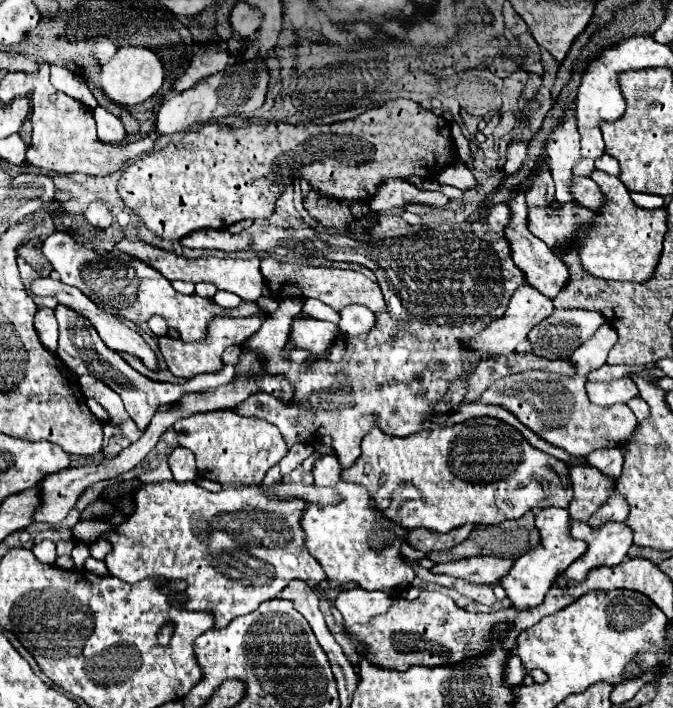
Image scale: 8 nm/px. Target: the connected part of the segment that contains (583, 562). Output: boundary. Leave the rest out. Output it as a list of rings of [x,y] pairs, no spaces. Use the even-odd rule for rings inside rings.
[[[572,519],[570,535],[574,539],[586,541],[588,545],[586,553],[560,573],[564,575],[564,579],[576,579],[576,583],[582,583],[588,577],[588,571],[600,565],[622,563],[632,545],[632,529],[624,523],[604,523],[598,529],[594,529],[584,521]]]

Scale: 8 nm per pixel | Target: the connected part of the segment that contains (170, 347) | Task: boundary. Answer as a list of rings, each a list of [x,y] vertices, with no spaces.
[[[266,315],[260,317],[248,317],[248,319],[230,319],[230,317],[218,317],[208,325],[208,337],[202,343],[182,343],[180,339],[170,339],[170,337],[162,337],[160,339],[160,351],[166,359],[168,369],[175,376],[185,379],[191,379],[198,373],[212,373],[218,371],[220,367],[224,367],[222,363],[222,353],[226,347],[234,345],[234,343],[242,343],[244,339],[248,339],[252,333],[256,333],[262,325],[262,321],[266,319]]]

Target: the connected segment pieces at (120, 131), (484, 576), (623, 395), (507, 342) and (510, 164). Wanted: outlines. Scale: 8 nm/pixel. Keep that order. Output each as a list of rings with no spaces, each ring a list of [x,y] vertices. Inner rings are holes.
[[[96,107],[94,109],[94,119],[96,119],[96,125],[98,125],[100,141],[114,143],[114,145],[124,145],[126,131],[124,131],[122,121],[116,115],[106,111],[104,107]]]
[[[470,557],[460,561],[436,563],[430,571],[460,577],[468,583],[496,583],[508,573],[512,563],[514,563],[512,559],[500,557]]]
[[[622,377],[618,381],[610,381],[610,383],[588,383],[586,391],[588,391],[590,401],[600,407],[628,403],[630,399],[640,397],[640,393],[636,391],[636,385],[632,383],[630,377]]]
[[[530,283],[518,287],[518,289],[514,291],[512,299],[510,299],[510,305],[508,305],[506,313],[504,313],[500,319],[492,321],[492,323],[490,323],[482,333],[478,333],[472,341],[468,341],[466,347],[468,347],[468,349],[474,349],[476,353],[466,355],[466,359],[464,359],[464,369],[466,369],[466,371],[472,371],[472,363],[476,363],[476,359],[480,359],[482,355],[506,355],[506,353],[512,353],[512,351],[516,349],[516,345],[522,343],[522,341],[528,337],[530,329],[536,327],[542,319],[546,319],[552,311],[554,311],[552,299],[546,297],[546,295],[542,295],[540,291],[536,291],[536,287],[532,287]]]
[[[512,143],[510,147],[508,147],[508,155],[506,155],[506,165],[504,165],[504,173],[506,175],[516,175],[520,169],[522,169],[522,165],[524,165],[524,161],[526,161],[526,145],[524,143]]]

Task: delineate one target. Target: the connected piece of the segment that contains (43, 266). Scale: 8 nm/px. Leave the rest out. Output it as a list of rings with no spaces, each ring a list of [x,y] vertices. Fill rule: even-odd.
[[[30,239],[28,243],[24,243],[24,245],[18,247],[18,255],[20,255],[28,265],[32,265],[34,269],[38,269],[42,277],[46,277],[46,275],[50,275],[52,267],[50,267],[50,263],[46,261],[46,257],[42,255],[40,247],[42,247],[42,241],[40,241],[40,239]]]

